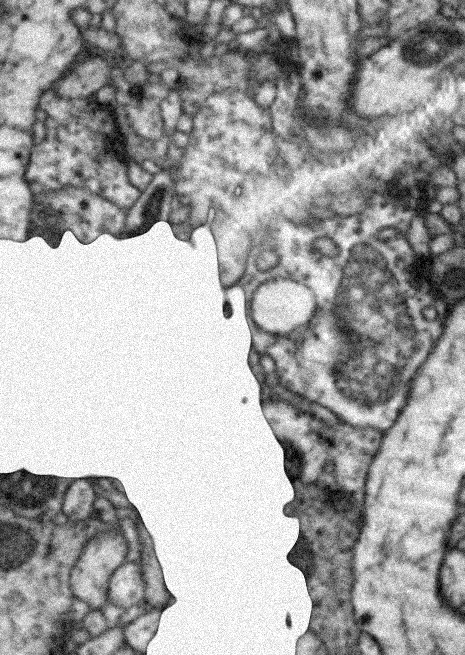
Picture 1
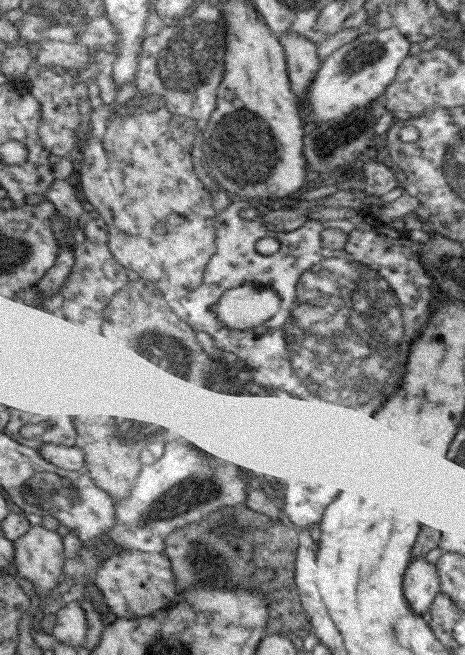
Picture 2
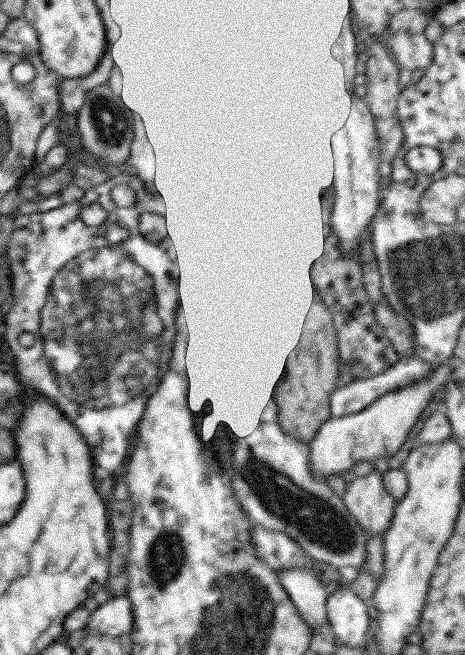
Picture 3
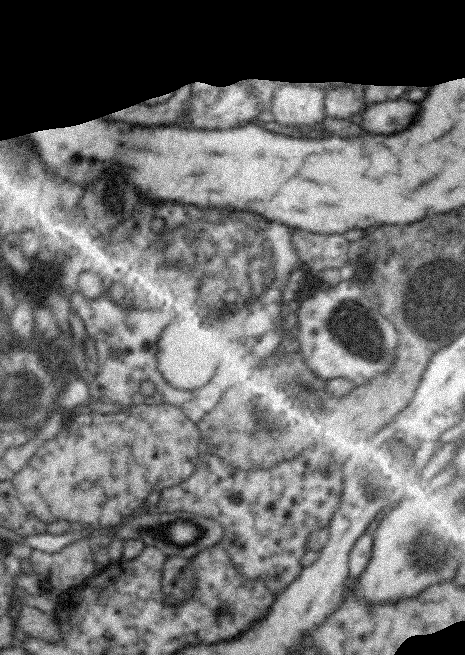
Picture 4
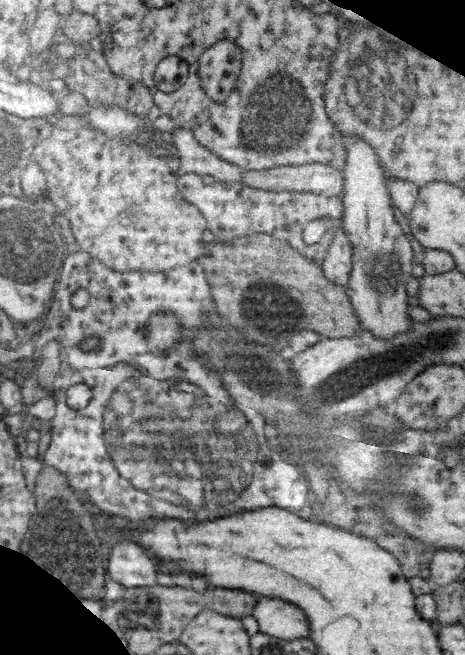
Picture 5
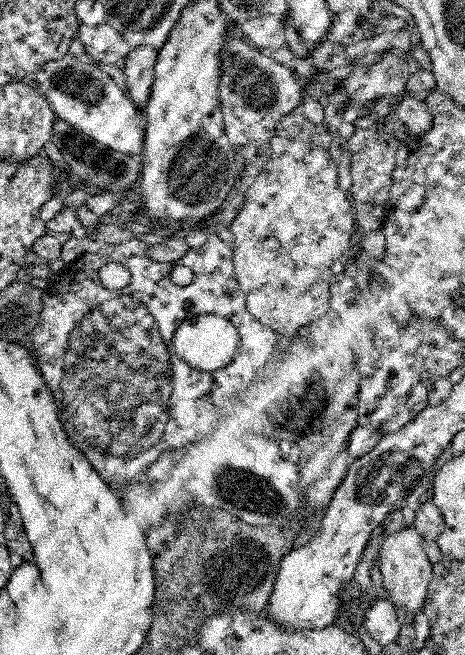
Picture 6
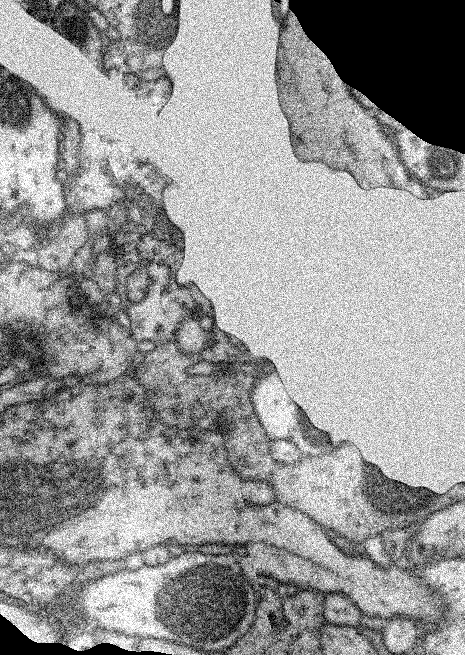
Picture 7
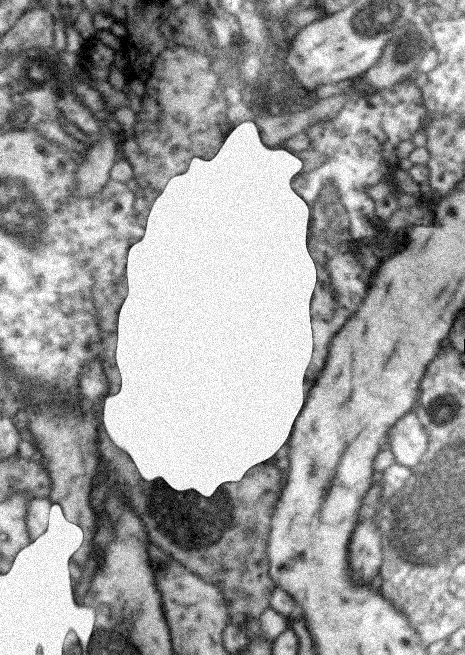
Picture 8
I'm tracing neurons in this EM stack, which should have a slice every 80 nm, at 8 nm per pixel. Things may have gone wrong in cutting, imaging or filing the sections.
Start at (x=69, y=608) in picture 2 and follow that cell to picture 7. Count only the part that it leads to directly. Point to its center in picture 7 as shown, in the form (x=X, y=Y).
(x=339, y=609)

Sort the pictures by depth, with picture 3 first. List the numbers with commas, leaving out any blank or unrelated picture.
3, 5, 2, 6, 4, 1, 8, 7

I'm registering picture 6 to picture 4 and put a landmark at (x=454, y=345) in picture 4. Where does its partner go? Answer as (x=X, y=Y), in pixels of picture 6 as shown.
(x=281, y=578)

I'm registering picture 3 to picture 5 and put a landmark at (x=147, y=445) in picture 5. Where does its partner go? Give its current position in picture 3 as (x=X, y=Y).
(x=85, y=299)

